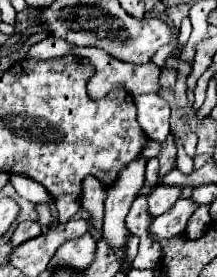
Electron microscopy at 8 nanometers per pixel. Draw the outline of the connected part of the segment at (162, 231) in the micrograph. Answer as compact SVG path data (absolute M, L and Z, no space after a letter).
M181 198L181 200L177 200L177 204L175 204L169 212L157 216L157 218L151 222L151 226L149 226L149 230L147 230L149 238L161 242L161 240L167 240L169 236L181 234L181 232L185 230L185 224L187 224L189 216L191 216L195 210L197 210L197 204L195 204L191 198Z

